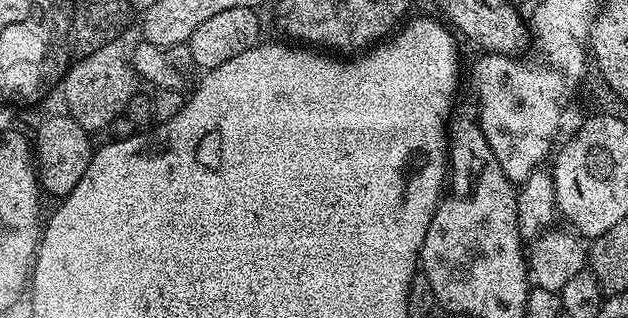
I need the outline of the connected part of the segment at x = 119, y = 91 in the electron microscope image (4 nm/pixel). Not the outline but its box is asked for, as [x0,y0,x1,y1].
[61,37,141,130]

